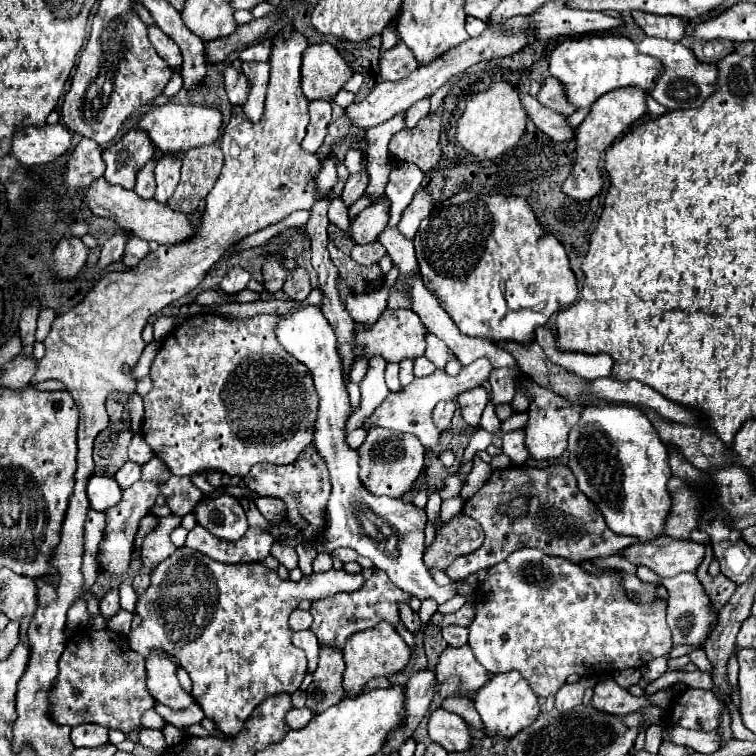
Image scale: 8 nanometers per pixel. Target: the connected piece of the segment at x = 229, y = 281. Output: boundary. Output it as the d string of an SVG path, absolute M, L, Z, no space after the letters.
M235 266L235 268L231 268L231 270L227 272L227 276L223 278L221 290L223 290L225 294L237 294L237 292L241 292L241 290L247 286L249 278L251 278L251 274L249 274L247 270Z

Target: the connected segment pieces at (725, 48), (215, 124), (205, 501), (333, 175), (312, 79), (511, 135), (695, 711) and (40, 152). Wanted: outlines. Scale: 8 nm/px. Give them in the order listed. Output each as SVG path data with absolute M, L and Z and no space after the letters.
M695 40L691 48L697 60L715 64L721 58L725 58L727 54L735 52L735 42L733 40Z
M155 106L149 114L143 116L139 122L141 130L147 130L153 144L161 152L187 152L191 148L213 144L221 136L223 116L219 108L207 108L207 106Z
M225 492L225 494L219 494L217 498L213 498L213 496L203 496L203 498L199 500L199 504L195 506L193 514L195 514L199 526L207 528L213 536L217 536L217 538L223 540L223 542L235 542L235 540L239 540L239 538L247 532L247 528L249 528L249 526L247 526L245 510L241 508L239 500L233 498L233 496L227 494L227 492Z
M327 158L327 162L323 162L323 170L317 178L317 186L319 186L319 194L327 194L337 182L337 170L335 170L335 162L333 158Z
M311 44L301 66L301 86L307 100L333 100L353 70L333 44Z
M495 82L495 86L475 94L467 102L467 108L457 124L457 142L473 156L495 159L497 154L503 154L507 148L519 142L519 138L525 134L527 120L529 116L523 110L517 86L509 82Z
M689 688L683 692L671 708L671 722L689 730L711 732L721 718L721 704L713 692L701 688Z
M63 124L23 128L13 136L11 154L25 166L49 164L71 150L71 132Z

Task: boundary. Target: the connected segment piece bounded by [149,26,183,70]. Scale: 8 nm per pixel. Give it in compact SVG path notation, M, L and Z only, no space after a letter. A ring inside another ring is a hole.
M149 26L149 40L151 40L151 44L155 46L155 50L163 56L163 60L165 60L173 70L179 70L179 68L181 68L181 64L183 64L181 50L179 50L179 46L177 46L169 36L165 36L157 26Z

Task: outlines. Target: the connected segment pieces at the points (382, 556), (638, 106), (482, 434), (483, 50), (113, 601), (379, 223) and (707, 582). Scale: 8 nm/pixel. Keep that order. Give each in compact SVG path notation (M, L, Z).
M307 306L303 310L295 310L285 314L285 318L277 324L277 338L281 346L303 362L315 380L315 390L319 394L319 418L315 428L315 440L319 454L323 456L329 476L331 476L331 496L327 502L325 516L325 532L317 542L317 552L333 552L335 548L347 546L373 560L375 568L387 572L393 584L397 584L403 592L427 600L433 598L437 604L447 602L457 592L457 582L439 588L431 574L423 564L423 548L425 548L425 524L427 514L421 508L415 508L409 502L393 500L387 496L373 496L365 492L359 476L357 476L357 450L351 450L345 442L345 418L351 414L349 394L345 390L345 380L341 372L341 360L337 360L337 342L333 336L333 328L325 324L319 306Z
M637 86L629 88L617 88L601 96L597 104L593 104L589 116L577 126L575 130L575 140L577 140L577 150L575 150L575 166L571 176L565 180L561 186L563 192L575 200L591 200L595 194L599 194L603 186L603 174L601 174L601 158L605 150L619 138L623 136L633 122L637 122L645 112L647 112L647 94L645 90Z
M479 428L479 430L473 434L473 438L471 438L469 446L465 448L465 452L463 452L463 458L459 462L459 468L468 462L471 462L473 460L473 454L475 454L477 450L485 450L485 448L491 444L491 440L493 440L493 434L489 434L487 430Z
M489 28L477 36L477 38L469 38L467 42L443 52L439 58L435 58L431 64L419 66L415 72L411 72L407 78L399 80L399 82L381 82L379 86L375 86L375 90L359 104L349 104L345 108L345 114L349 118L351 124L367 130L371 126L377 126L385 120L389 120L393 114L407 110L409 106L413 106L417 100L431 96L437 88L441 88L451 76L465 72L469 66L483 62L483 60L493 60L493 58L501 58L501 56L511 56L515 52L519 52L521 48L525 48L525 36L493 36L493 32L489 32Z
M109 590L109 592L103 596L103 600L101 600L101 604L99 604L99 612L101 612L101 616L103 616L105 620L113 618L113 616L119 612L119 592L117 592L117 590Z
M389 200L385 204L371 204L361 210L357 216L351 218L349 224L349 238L353 244L371 244L377 240L379 232L389 222Z
M705 544L705 546L703 566L697 570L697 577L701 580L703 588L705 588L705 594L711 600L711 612L719 612L727 604L727 600L733 596L737 586L721 574L719 576L709 576L707 574L708 565L712 560L712 547L709 544Z

